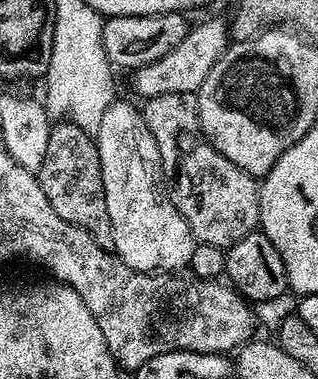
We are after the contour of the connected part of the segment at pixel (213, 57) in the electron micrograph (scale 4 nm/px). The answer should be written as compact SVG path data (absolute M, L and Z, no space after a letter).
M224 19L205 20L202 24L194 23L189 29L187 38L183 38L183 42L175 46L175 50L167 50L163 58L155 58L155 62L132 73L133 88L145 100L155 98L159 94L187 94L188 92L195 94L203 86L211 66L219 62L219 58L230 43L229 25Z

